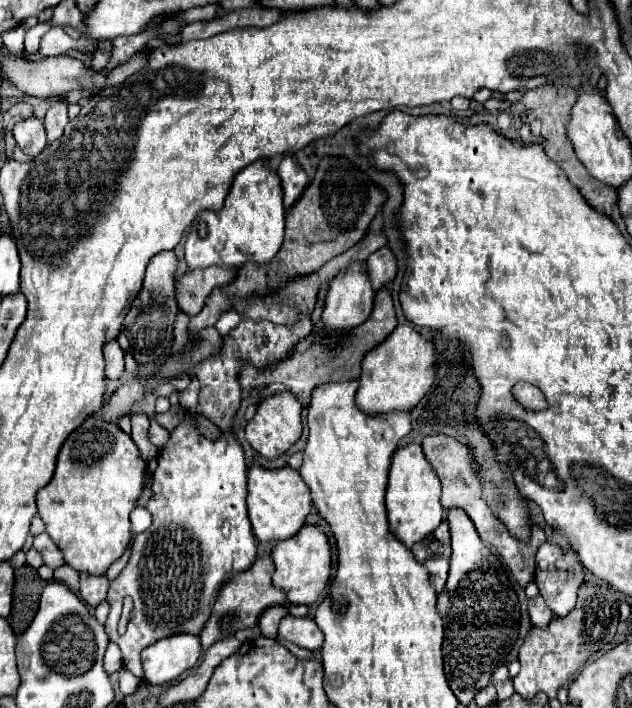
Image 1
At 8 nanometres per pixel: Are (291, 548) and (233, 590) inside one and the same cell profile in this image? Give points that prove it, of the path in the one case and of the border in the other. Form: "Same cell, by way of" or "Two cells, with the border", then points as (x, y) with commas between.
Two cells, with the border (269, 554), (275, 567), (272, 583), (285, 591), (289, 603)

